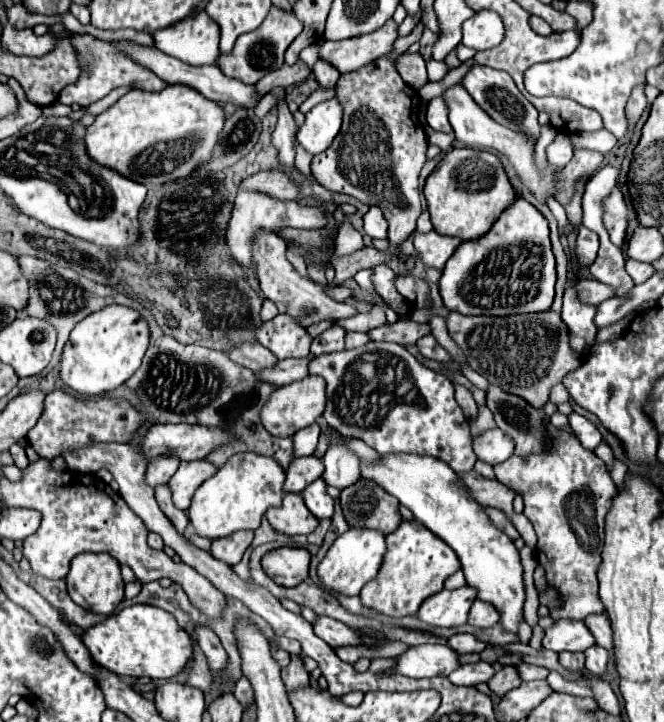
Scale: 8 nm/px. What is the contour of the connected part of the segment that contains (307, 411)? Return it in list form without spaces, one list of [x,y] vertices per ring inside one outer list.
[[[308,375],[304,379],[298,379],[294,383],[274,389],[274,393],[270,395],[270,401],[266,401],[266,405],[260,411],[264,429],[274,437],[292,437],[296,431],[316,423],[316,419],[322,415],[324,403],[326,403],[324,387],[326,387],[326,383],[322,377]]]

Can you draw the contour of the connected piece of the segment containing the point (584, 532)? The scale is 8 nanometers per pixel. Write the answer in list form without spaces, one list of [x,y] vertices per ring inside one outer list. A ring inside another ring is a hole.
[[[558,431],[558,437],[554,437],[554,443],[550,449],[546,449],[546,453],[540,453],[540,455],[530,455],[530,457],[512,457],[500,465],[494,467],[494,473],[496,473],[496,479],[516,491],[522,493],[524,497],[524,515],[532,521],[534,525],[534,531],[538,535],[538,543],[536,543],[536,557],[538,557],[538,563],[544,567],[546,571],[546,579],[560,591],[562,599],[564,599],[564,607],[562,609],[552,609],[550,611],[550,617],[552,619],[586,619],[588,615],[594,615],[594,613],[606,613],[606,607],[602,605],[602,599],[598,597],[598,565],[602,563],[602,541],[604,541],[604,523],[606,523],[606,513],[612,505],[612,499],[618,495],[618,489],[614,485],[614,481],[610,479],[610,473],[606,471],[606,465],[604,465],[604,471],[602,471],[602,461],[592,453],[592,451],[586,451],[578,439],[574,439],[572,435],[568,433],[560,433]]]

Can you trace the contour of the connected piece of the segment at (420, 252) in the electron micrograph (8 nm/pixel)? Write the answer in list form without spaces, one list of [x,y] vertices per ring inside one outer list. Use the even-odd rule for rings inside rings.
[[[428,231],[428,233],[414,233],[414,249],[416,255],[422,259],[422,263],[426,267],[438,269],[442,271],[446,261],[450,259],[450,255],[456,251],[456,247],[462,243],[462,239],[458,237],[446,237],[440,235],[436,231]]]

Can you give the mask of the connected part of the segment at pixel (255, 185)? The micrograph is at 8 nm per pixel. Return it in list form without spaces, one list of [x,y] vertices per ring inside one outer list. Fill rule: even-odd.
[[[282,169],[258,171],[256,175],[244,179],[238,189],[264,193],[274,199],[296,199],[296,195],[298,195],[298,187],[290,181],[290,175]]]

